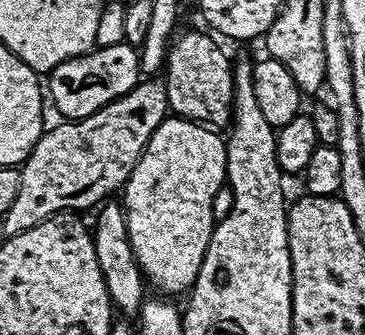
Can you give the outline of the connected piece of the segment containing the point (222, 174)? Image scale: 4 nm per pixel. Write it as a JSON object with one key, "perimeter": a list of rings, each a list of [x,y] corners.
{"perimeter":[[[168,117],[163,120],[161,125],[157,125],[157,129],[153,133],[153,137],[149,137],[149,141],[145,145],[142,157],[137,161],[137,165],[133,169],[133,173],[127,179],[127,184],[121,188],[121,206],[127,213],[127,228],[129,229],[129,241],[133,245],[133,253],[139,262],[139,268],[143,270],[146,282],[156,287],[156,292],[162,293],[167,297],[175,297],[178,291],[186,292],[199,275],[201,269],[201,261],[205,257],[205,249],[209,245],[209,237],[211,229],[216,224],[213,217],[213,197],[217,197],[217,189],[224,186],[227,178],[227,145],[224,136],[218,130],[212,129],[210,126],[195,123],[191,119],[181,119],[178,117]]]}

